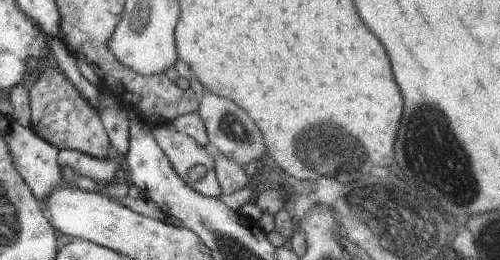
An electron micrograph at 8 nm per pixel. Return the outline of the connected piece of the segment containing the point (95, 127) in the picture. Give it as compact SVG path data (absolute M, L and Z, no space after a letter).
M48 62L45 72L31 84L28 92L30 127L37 136L58 149L72 149L99 160L108 158L109 148L114 144L109 140L106 123L59 68L52 68L52 64Z

